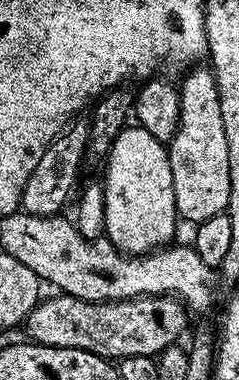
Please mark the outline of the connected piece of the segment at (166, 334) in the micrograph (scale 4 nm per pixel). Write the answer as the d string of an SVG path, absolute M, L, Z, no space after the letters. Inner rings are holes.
M55 293L52 299L46 299L36 303L35 308L27 314L26 338L30 342L43 343L46 347L85 349L89 353L100 355L102 359L112 361L142 355L157 357L166 347L180 342L179 334L186 329L187 315L189 316L184 300L174 295L139 295L135 299L117 299L110 303L94 303L62 293Z

